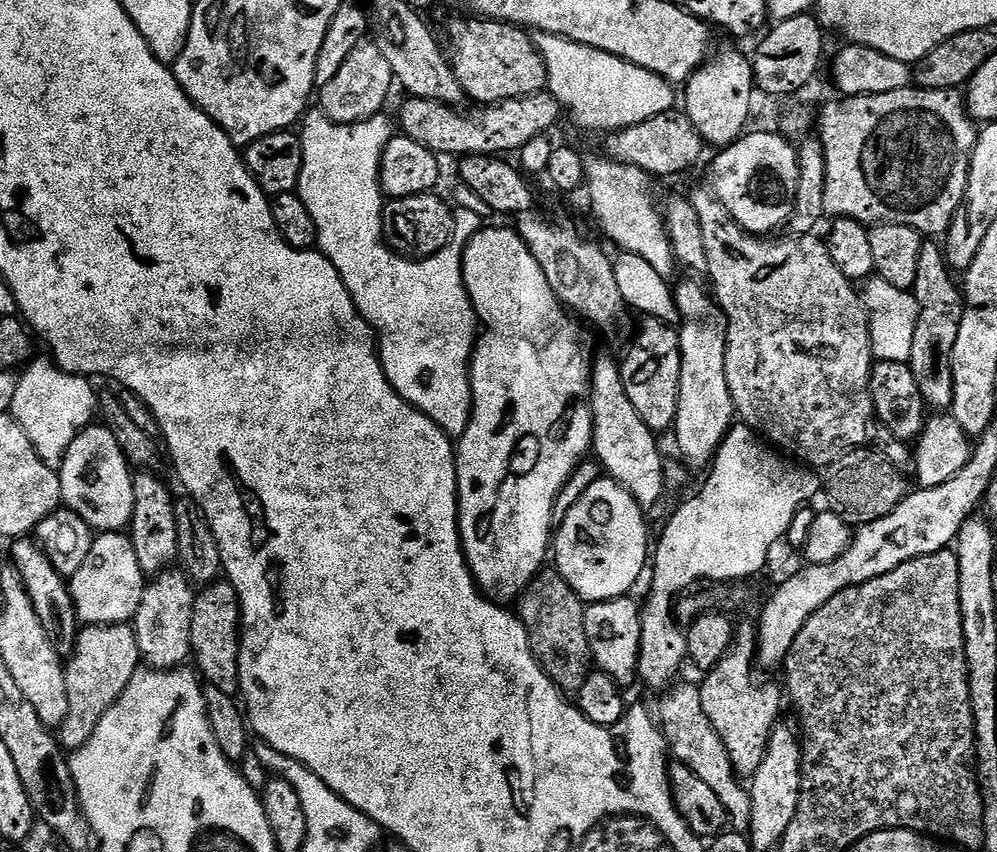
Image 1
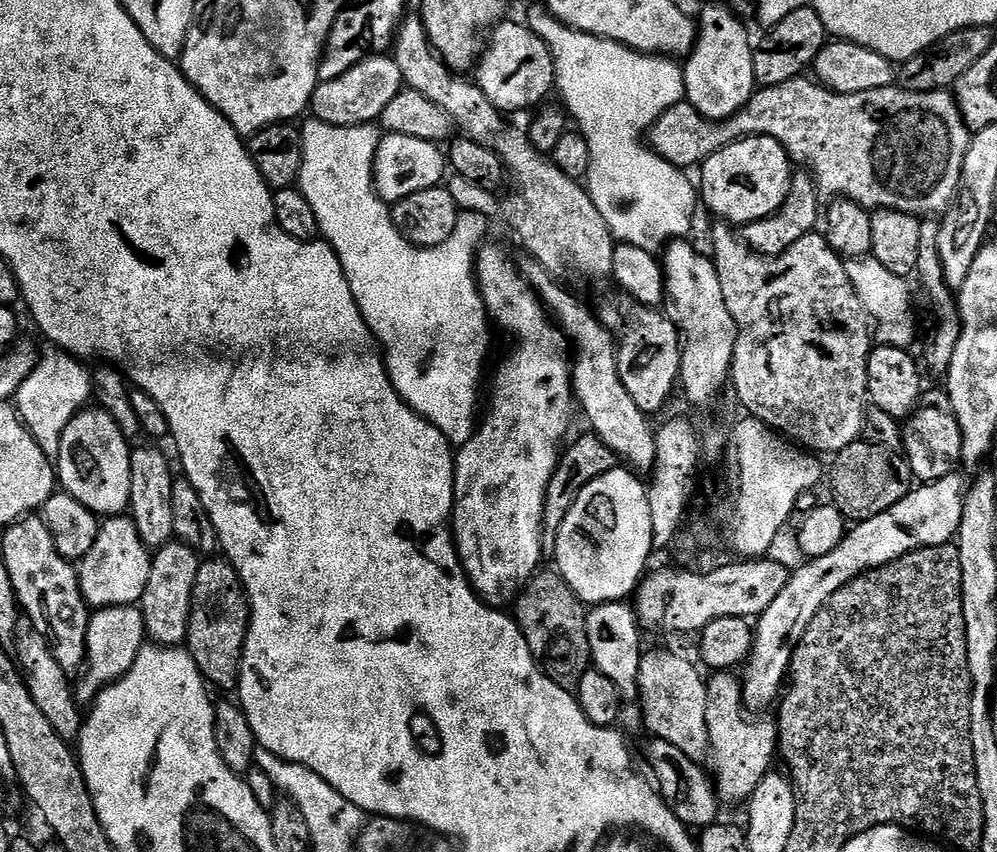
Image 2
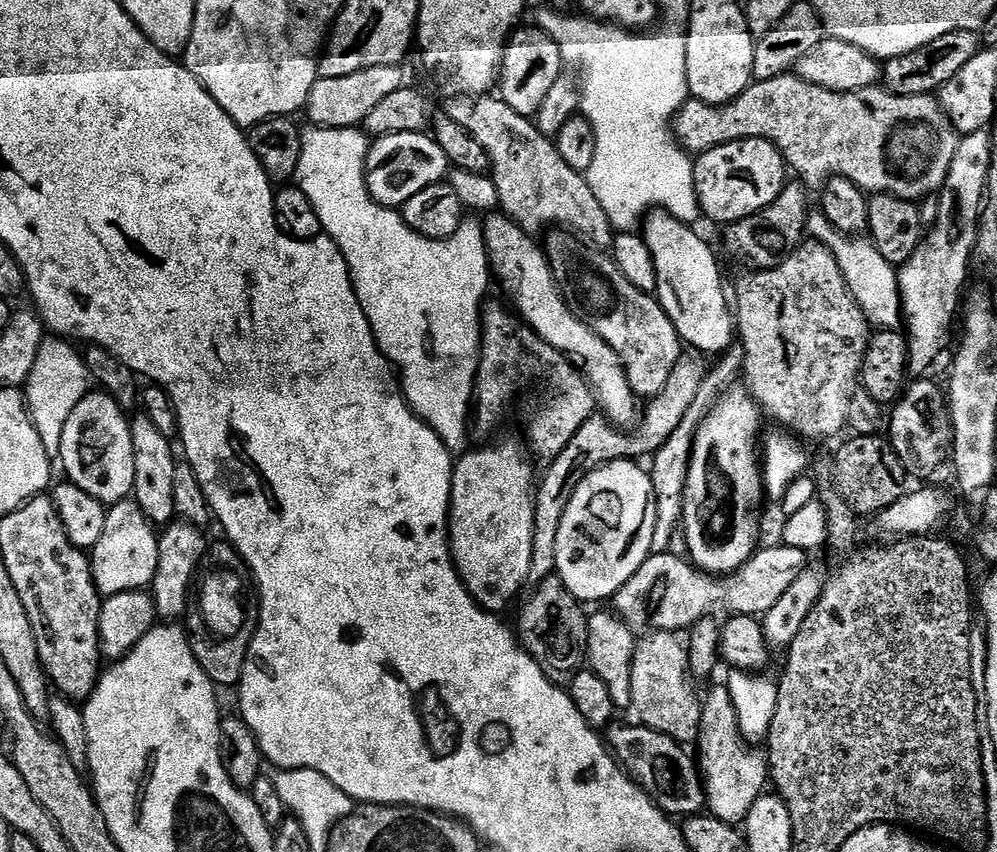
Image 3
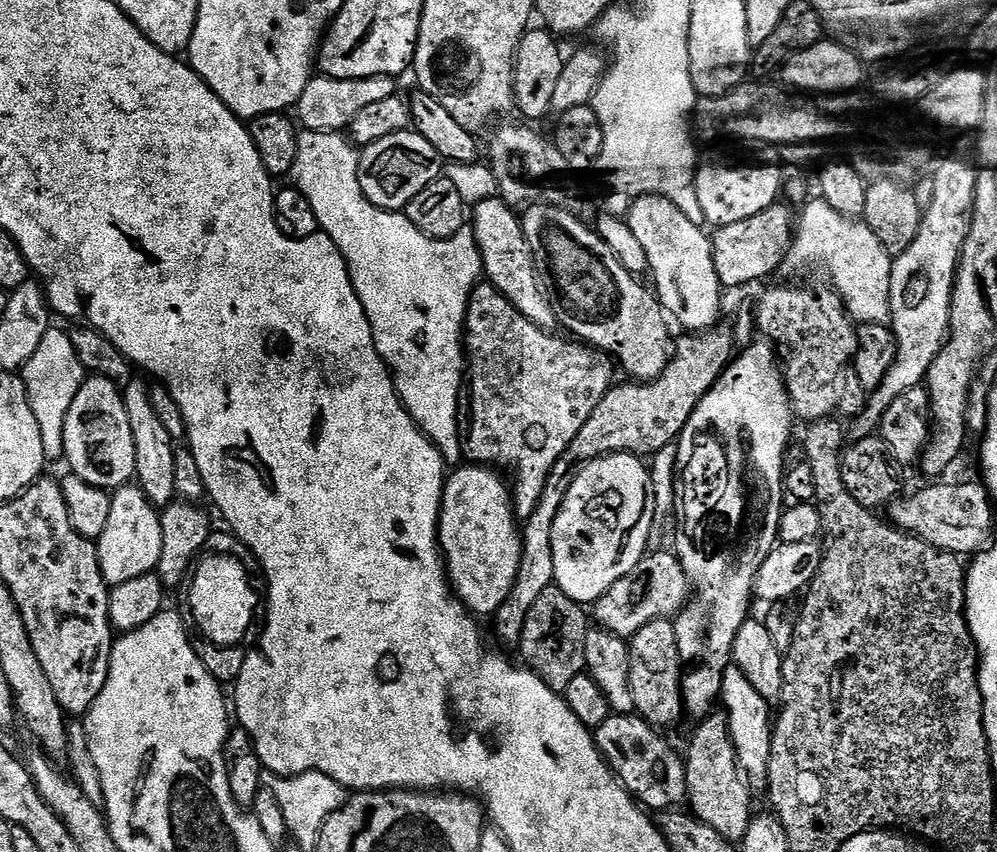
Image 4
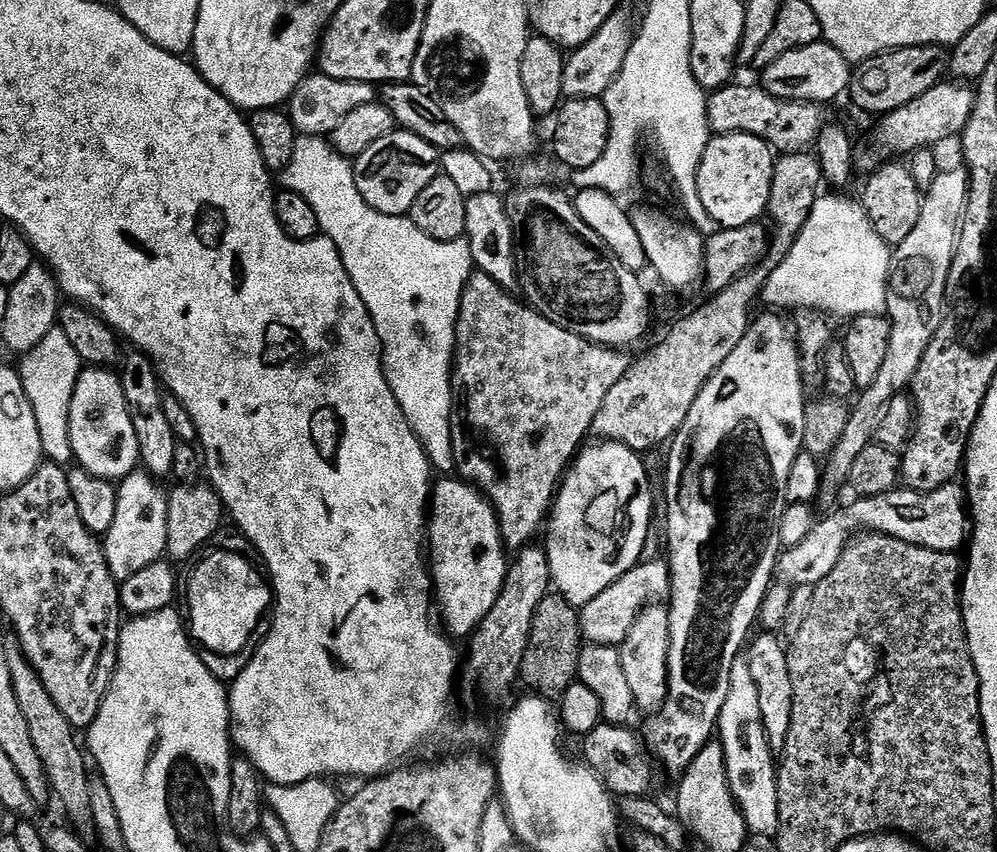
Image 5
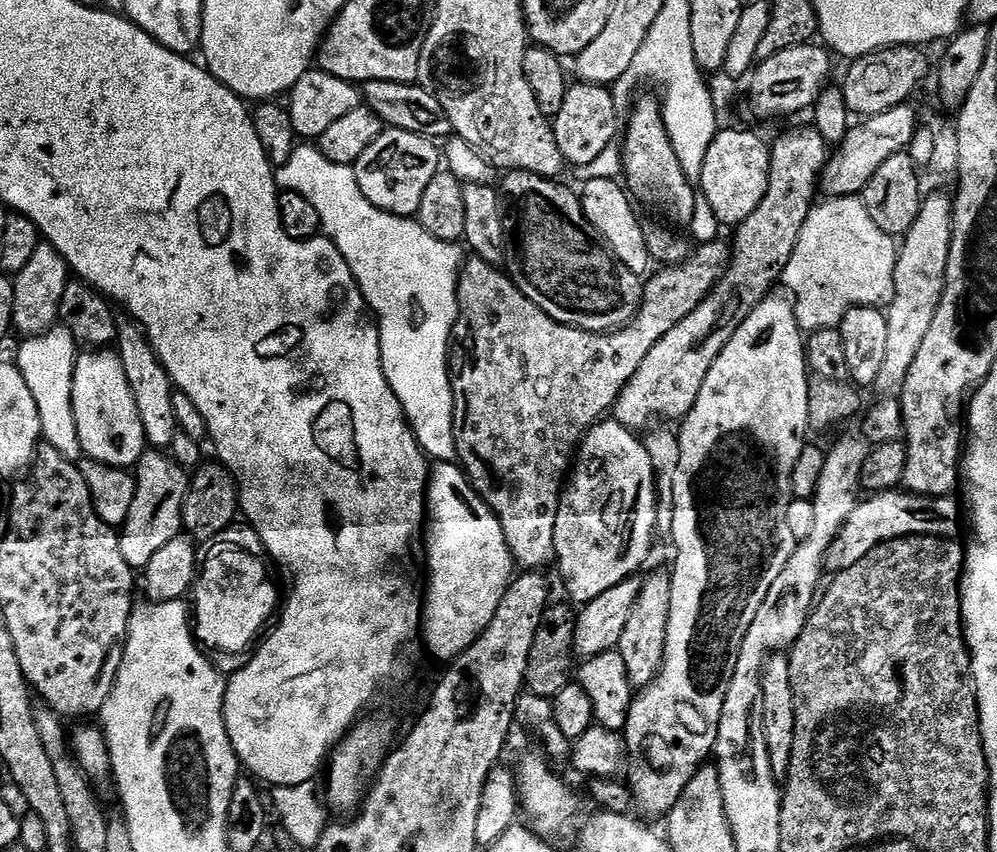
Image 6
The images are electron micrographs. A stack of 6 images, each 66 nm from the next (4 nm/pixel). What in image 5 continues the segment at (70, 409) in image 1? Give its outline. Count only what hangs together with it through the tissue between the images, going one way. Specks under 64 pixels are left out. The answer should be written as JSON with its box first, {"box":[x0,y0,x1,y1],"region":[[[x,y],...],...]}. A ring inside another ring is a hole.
{"box":[18,326,82,465],"region":[[[57,326],[50,330],[50,334],[46,334],[46,338],[42,338],[42,342],[38,342],[38,346],[34,346],[34,350],[23,353],[21,360],[24,361],[18,364],[18,371],[26,398],[30,398],[30,406],[34,406],[34,418],[38,422],[44,456],[51,463],[71,465],[74,457],[70,446],[70,402],[82,371],[78,350],[70,346],[70,338],[66,338],[63,330]]]}

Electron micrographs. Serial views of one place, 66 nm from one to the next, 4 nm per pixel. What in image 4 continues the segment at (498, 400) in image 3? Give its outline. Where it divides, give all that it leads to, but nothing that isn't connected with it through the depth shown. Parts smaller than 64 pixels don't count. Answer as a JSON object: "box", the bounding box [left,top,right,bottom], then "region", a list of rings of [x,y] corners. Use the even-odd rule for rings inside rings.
{"box":[458,282,614,522],"region":[[[487,282],[477,284],[472,292],[472,297],[468,300],[468,313],[464,319],[466,375],[464,377],[464,387],[460,389],[460,409],[458,410],[458,430],[460,431],[464,460],[476,466],[487,466],[493,470],[499,470],[501,473],[507,474],[510,480],[510,475],[512,475],[513,481],[511,480],[510,484],[512,507],[517,521],[520,522],[528,520],[530,514],[534,514],[534,506],[538,506],[538,502],[542,498],[542,489],[546,486],[546,478],[550,478],[550,470],[554,470],[554,462],[558,462],[558,458],[562,458],[562,454],[566,454],[570,442],[574,442],[574,438],[578,438],[578,430],[582,430],[582,426],[586,426],[590,414],[594,414],[598,402],[602,402],[602,398],[614,384],[614,379],[612,380],[614,364],[605,353],[583,342],[573,342],[571,339],[568,339],[569,341],[563,340],[560,336],[552,335],[556,334],[553,334],[547,328],[534,326],[534,322],[530,322],[530,318],[521,314],[493,284]]]}

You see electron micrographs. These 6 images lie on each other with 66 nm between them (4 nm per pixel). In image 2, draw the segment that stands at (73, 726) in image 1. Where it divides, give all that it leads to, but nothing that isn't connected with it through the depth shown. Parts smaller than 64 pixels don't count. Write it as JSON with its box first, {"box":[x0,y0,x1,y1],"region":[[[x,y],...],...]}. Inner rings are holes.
{"box":[75,604,148,705],"region":[[[134,604],[114,606],[113,608],[97,608],[89,615],[88,630],[86,632],[86,650],[88,658],[84,681],[75,685],[77,701],[81,705],[91,705],[96,695],[104,688],[121,680],[134,666],[134,658],[144,648],[148,631],[144,621],[143,610]]]}

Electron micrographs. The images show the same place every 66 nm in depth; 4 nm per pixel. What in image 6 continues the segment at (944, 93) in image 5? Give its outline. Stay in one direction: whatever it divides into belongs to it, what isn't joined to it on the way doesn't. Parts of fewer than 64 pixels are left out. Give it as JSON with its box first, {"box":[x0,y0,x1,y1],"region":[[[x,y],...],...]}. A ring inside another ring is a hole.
{"box":[819,103,918,200],"region":[[[911,103],[900,104],[894,110],[886,110],[877,116],[853,123],[844,141],[835,145],[834,151],[829,155],[828,164],[820,175],[819,191],[830,200],[843,196],[859,197],[870,178],[878,174],[878,166],[882,166],[882,162],[886,162],[886,158],[890,158],[894,153],[905,151],[914,138],[918,120],[912,107]]]}

